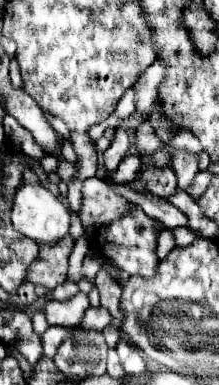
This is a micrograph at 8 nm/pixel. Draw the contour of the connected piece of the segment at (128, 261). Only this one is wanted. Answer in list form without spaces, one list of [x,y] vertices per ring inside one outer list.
[[[131,208],[125,218],[99,228],[95,234],[95,244],[99,244],[99,248],[103,248],[103,254],[107,258],[111,258],[127,274],[131,274],[131,276],[139,274],[143,278],[155,276],[155,270],[159,266],[159,258],[155,252],[157,228],[155,228],[155,220],[151,216],[147,216],[143,210]]]

